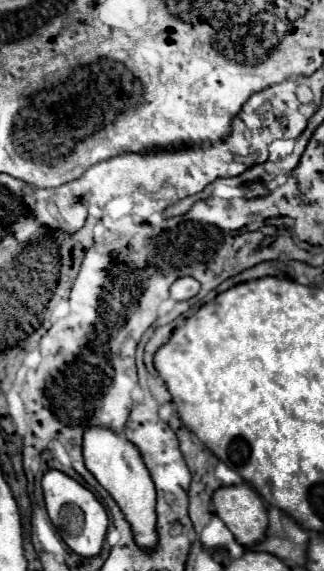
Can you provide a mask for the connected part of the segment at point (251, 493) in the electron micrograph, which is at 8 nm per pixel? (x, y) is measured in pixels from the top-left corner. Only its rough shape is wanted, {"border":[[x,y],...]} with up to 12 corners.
{"border":[[249,486],[213,494],[213,510],[245,548],[267,532],[267,508]]}

